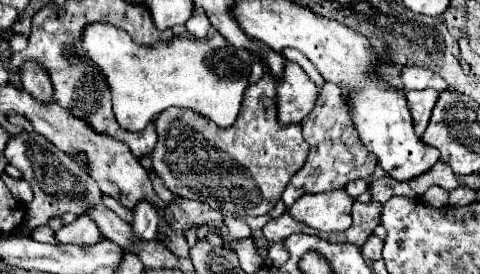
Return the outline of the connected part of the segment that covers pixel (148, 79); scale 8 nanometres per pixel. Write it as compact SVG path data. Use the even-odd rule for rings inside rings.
M89 23L81 39L67 43L65 49L73 59L85 59L103 73L111 91L115 119L131 133L143 131L169 107L193 109L219 127L233 125L241 109L251 63L255 61L251 53L231 47L215 29L211 29L205 39L195 39L187 33L143 47L135 43L127 31L111 27L111 23Z

